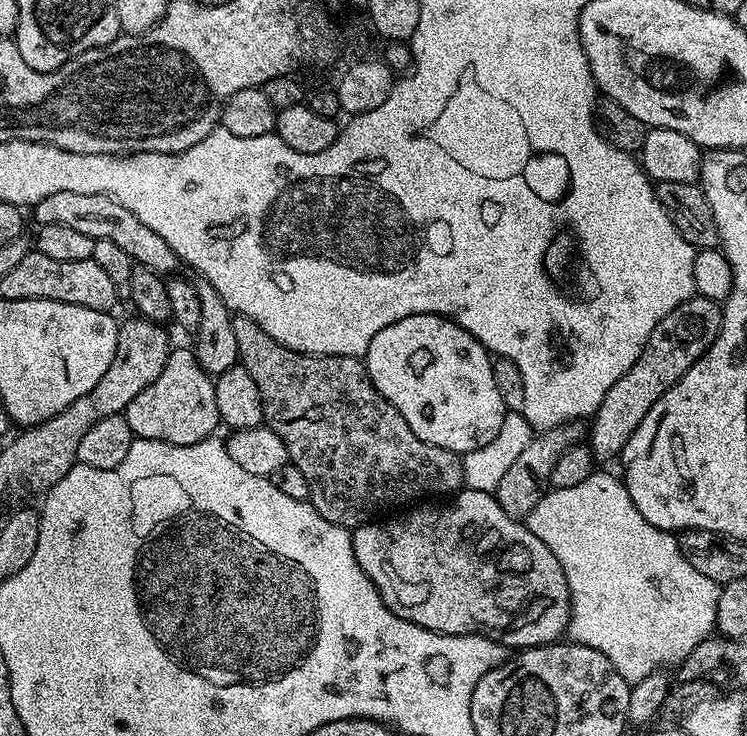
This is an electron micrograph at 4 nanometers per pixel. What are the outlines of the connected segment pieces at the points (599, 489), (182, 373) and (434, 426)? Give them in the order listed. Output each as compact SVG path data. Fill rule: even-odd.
M597 471L593 479L578 482L578 486L545 492L526 518L528 529L550 546L550 554L558 558L558 566L562 566L562 574L566 574L572 603L567 639L606 654L610 666L614 666L629 685L655 672L679 666L694 646L713 635L721 590L721 585L694 570L694 566L682 558L680 541L675 535L650 526L637 512L634 498L628 496L621 481L612 480L608 472Z
M173 347L168 353L166 366L162 366L162 374L158 374L158 378L154 378L154 382L146 386L146 390L142 390L142 394L138 394L134 402L130 402L130 406L122 415L126 418L126 422L130 422L133 437L141 440L161 440L174 446L190 446L194 442L202 442L221 427L218 401L214 399L215 385L215 379L209 376L206 370L202 370L191 347Z
M414 314L386 326L386 330L378 330L366 357L368 376L374 386L382 398L390 401L398 414L406 418L410 430L414 430L418 438L457 454L478 450L493 442L502 427L506 409L498 382L494 382L492 362L488 349L481 346L461 324L455 324L447 316L434 314Z

